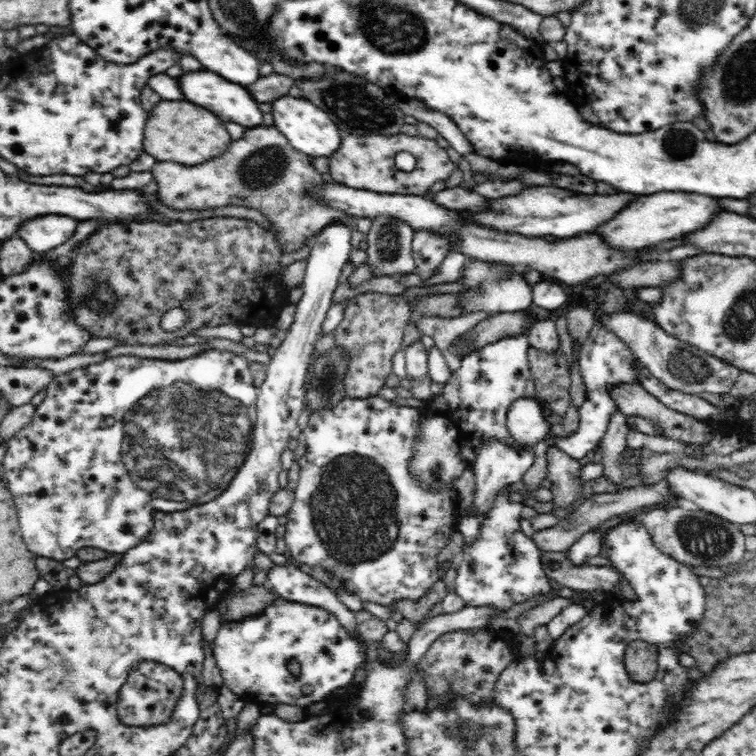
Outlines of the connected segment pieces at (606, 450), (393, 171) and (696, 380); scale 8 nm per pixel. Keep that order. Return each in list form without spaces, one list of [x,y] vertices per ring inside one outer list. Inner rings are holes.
[[[620,411],[611,415],[611,422],[604,438],[600,441],[598,449],[601,450],[601,463],[603,466],[603,476],[622,486],[624,476],[622,475],[622,452],[626,450],[626,434],[628,434],[629,426],[627,416]]]
[[[342,134],[340,148],[329,156],[329,173],[336,183],[342,183],[352,188],[368,189],[368,191],[423,196],[424,192],[435,182],[447,180],[454,172],[455,163],[450,160],[446,149],[440,148],[435,140],[422,136],[406,136],[398,134],[387,138],[380,134],[372,136],[354,136]],[[400,152],[414,155],[416,165],[410,172],[399,170],[394,165],[394,157]]]
[[[612,312],[602,314],[600,321],[622,339],[632,349],[640,364],[668,388],[693,395],[699,395],[701,392],[726,394],[738,380],[741,372],[739,368],[703,352],[696,345],[666,334],[654,320],[627,312]]]

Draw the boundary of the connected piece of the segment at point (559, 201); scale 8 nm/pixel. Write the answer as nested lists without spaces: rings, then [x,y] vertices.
[[[527,186],[522,192],[514,196],[490,200],[491,210],[474,214],[474,217],[484,225],[494,226],[496,229],[511,230],[523,233],[524,236],[552,236],[555,238],[571,237],[594,230],[606,222],[612,221],[620,210],[630,205],[640,194],[618,191],[615,194],[584,195],[568,188],[560,189],[556,186]]]

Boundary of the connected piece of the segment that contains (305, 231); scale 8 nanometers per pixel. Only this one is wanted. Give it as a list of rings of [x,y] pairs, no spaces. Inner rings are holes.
[[[257,126],[246,130],[244,138],[234,140],[232,148],[224,152],[224,156],[218,156],[216,160],[206,160],[202,164],[185,166],[173,162],[157,162],[150,170],[158,182],[159,196],[164,196],[164,204],[174,210],[197,210],[216,209],[229,205],[238,205],[256,209],[268,217],[274,225],[274,235],[283,243],[286,252],[299,250],[304,244],[311,243],[317,233],[332,222],[334,218],[346,219],[348,227],[356,230],[354,218],[345,215],[344,212],[336,211],[325,204],[317,202],[314,198],[305,198],[305,190],[312,189],[322,184],[321,173],[312,165],[312,157],[297,152],[289,145],[289,141],[272,126]],[[236,192],[244,192],[248,200],[232,200]]]

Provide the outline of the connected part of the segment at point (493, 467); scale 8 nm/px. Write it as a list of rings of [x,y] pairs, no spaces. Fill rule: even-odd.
[[[486,442],[482,445],[482,450],[478,452],[472,465],[475,480],[475,491],[471,497],[473,513],[463,514],[457,526],[458,531],[464,537],[465,544],[478,540],[482,520],[486,518],[488,510],[494,506],[498,492],[508,484],[524,480],[524,473],[534,465],[534,460],[534,453],[530,450],[516,450],[516,448],[505,446],[504,443],[500,442]]]

